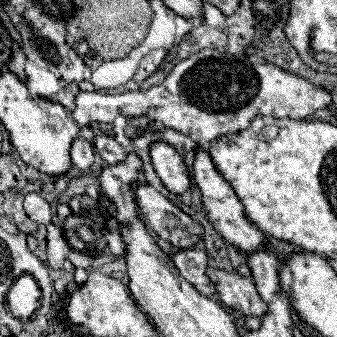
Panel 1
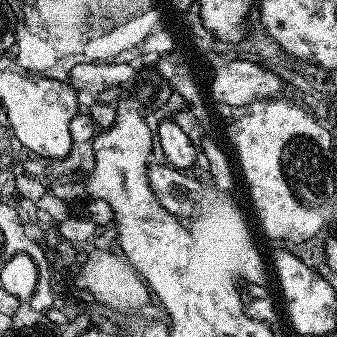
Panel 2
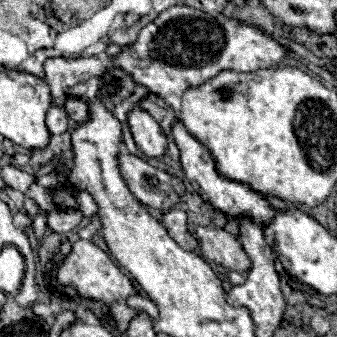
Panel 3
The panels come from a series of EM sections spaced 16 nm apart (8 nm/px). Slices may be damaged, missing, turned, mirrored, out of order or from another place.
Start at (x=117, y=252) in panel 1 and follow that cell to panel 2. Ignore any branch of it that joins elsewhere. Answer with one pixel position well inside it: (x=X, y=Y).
(x=100, y=211)

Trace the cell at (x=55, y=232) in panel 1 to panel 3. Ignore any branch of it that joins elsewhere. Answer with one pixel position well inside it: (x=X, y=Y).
(x=40, y=221)

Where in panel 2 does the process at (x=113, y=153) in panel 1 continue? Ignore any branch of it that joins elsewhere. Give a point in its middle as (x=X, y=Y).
(x=105, y=114)

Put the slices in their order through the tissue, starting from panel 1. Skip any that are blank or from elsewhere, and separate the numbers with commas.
1, 3, 2

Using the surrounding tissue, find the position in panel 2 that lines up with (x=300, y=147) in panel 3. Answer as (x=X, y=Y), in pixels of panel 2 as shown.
(x=288, y=183)

